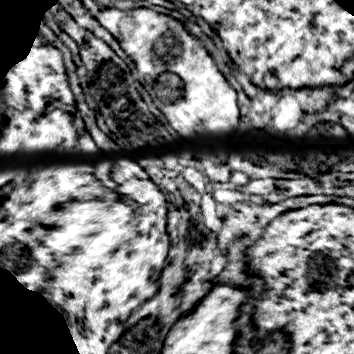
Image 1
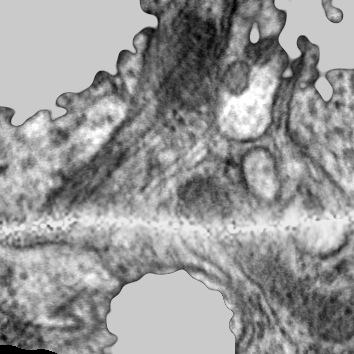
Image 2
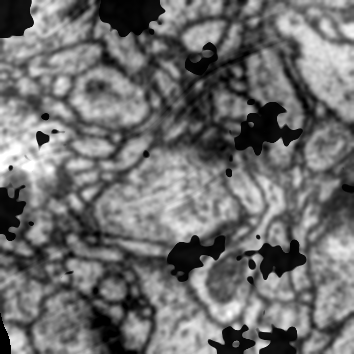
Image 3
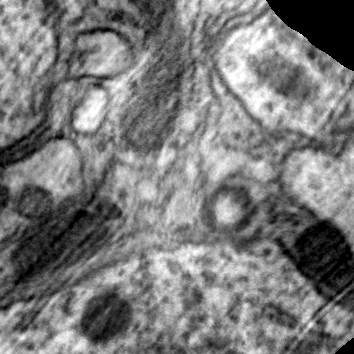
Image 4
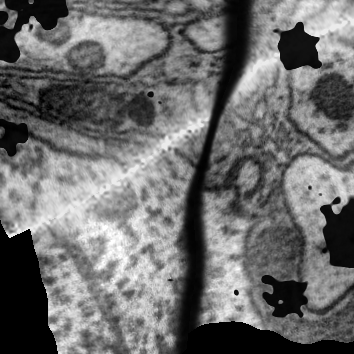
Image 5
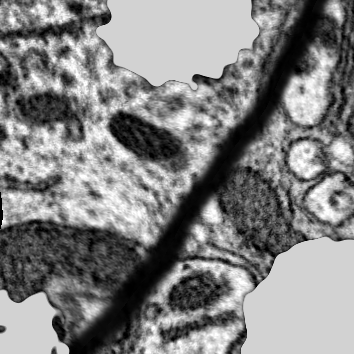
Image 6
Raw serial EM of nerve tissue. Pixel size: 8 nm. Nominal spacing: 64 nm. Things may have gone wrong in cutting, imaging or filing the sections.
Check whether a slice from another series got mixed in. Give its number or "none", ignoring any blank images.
3

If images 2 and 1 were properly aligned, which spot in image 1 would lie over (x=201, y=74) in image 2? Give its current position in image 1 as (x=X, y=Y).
(x=138, y=108)

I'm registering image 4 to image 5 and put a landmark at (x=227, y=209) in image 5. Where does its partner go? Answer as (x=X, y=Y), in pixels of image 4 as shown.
(x=235, y=242)

